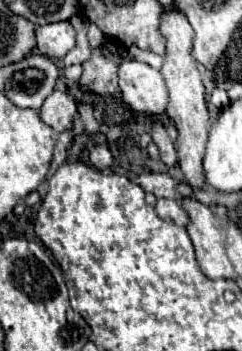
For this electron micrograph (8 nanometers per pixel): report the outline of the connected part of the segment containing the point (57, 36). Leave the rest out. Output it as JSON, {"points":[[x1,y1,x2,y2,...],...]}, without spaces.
{"points":[[67,20,37,26,35,34,39,52,49,58,63,58,75,46,75,30]]}

